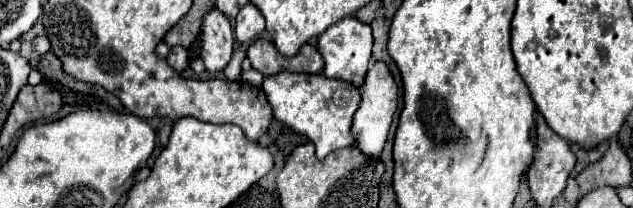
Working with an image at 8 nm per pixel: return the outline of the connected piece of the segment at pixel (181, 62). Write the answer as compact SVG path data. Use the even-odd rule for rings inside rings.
M172 47L172 51L170 51L170 55L166 57L166 61L168 61L178 73L182 73L182 71L188 69L188 53L186 53L184 47Z

